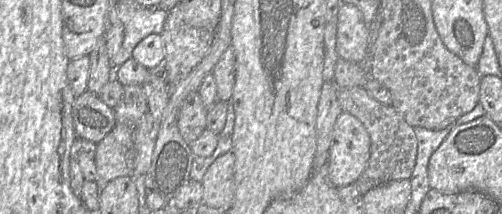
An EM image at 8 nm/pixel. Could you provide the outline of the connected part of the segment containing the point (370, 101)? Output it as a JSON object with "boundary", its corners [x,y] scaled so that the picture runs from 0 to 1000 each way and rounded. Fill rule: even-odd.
{"boundary":[[[725,407],[673,411],[673,472],[681,519],[709,547],[737,640],[733,766],[705,850],[715,897],[725,911],[733,888],[759,860],[815,836],[829,757],[831,650],[823,598],[803,547],[779,491],[765,491],[737,449]]]}

